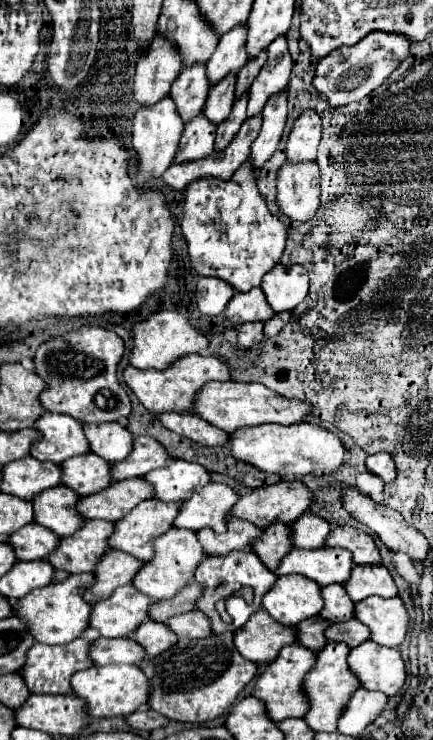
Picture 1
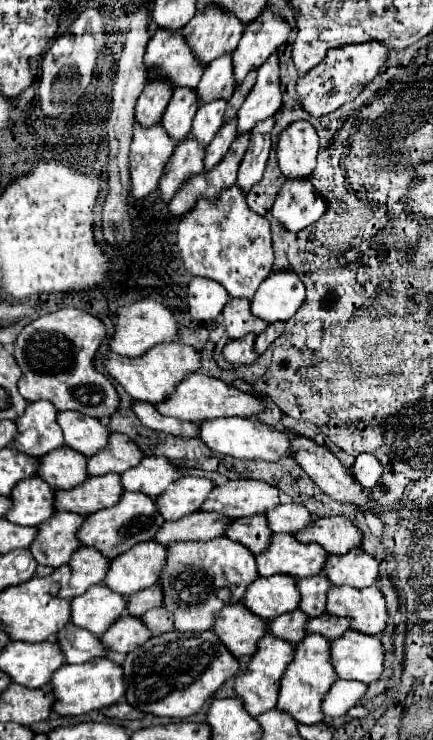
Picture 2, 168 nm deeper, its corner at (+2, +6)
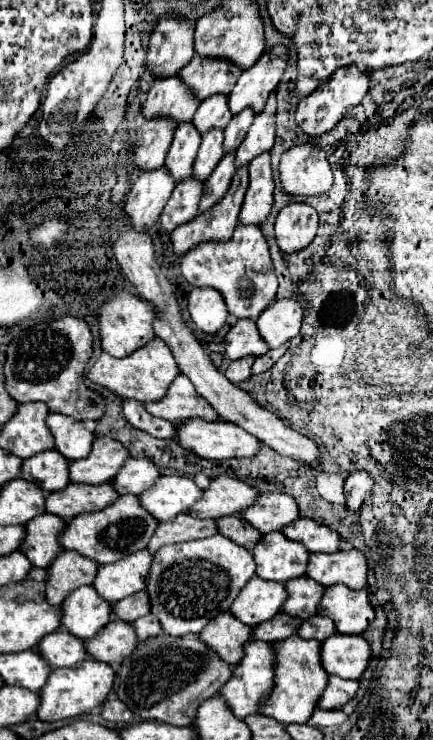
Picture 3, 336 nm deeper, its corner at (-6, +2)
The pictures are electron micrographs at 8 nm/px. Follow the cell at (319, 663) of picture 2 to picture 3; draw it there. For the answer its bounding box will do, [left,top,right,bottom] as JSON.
[262,636,328,724]

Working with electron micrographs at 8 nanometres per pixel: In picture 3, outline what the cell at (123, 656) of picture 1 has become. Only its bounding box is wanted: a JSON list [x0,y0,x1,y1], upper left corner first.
[38,632,88,668]

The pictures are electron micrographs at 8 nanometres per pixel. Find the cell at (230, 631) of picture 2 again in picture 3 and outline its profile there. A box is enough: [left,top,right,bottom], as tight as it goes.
[200,612,252,666]

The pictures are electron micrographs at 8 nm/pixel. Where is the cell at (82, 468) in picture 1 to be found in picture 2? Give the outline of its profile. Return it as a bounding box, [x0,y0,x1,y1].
[36,446,88,490]

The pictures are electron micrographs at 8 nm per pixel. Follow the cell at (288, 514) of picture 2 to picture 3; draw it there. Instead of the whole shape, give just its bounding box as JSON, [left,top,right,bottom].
[242,492,300,534]

